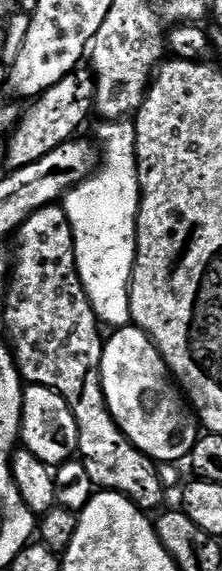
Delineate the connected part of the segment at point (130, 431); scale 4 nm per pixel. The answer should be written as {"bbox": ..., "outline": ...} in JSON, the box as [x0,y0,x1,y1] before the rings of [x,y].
{"bbox":[101,325,201,465],"outline":[[[128,325],[106,336],[101,357],[101,385],[113,421],[141,453],[159,465],[186,460],[201,434],[192,408],[185,402],[155,342],[140,327]]]}

